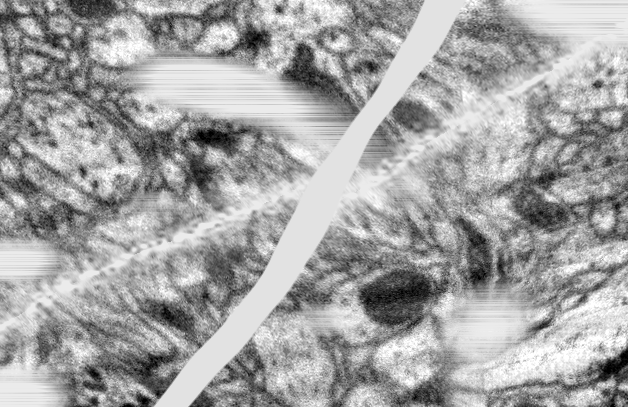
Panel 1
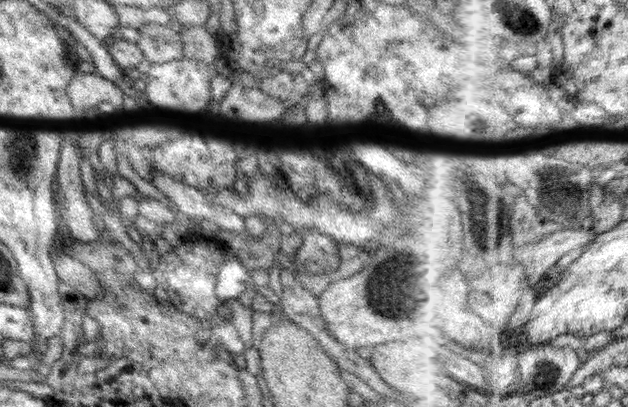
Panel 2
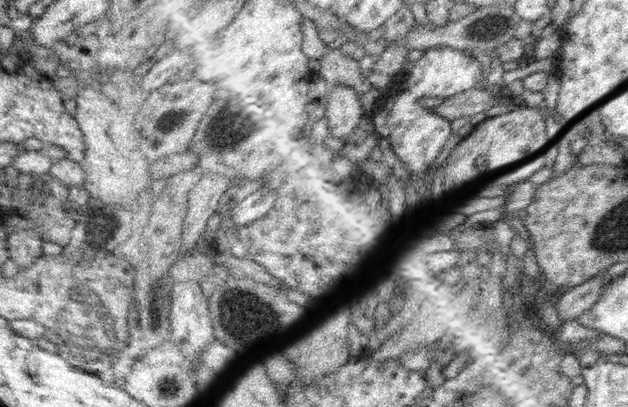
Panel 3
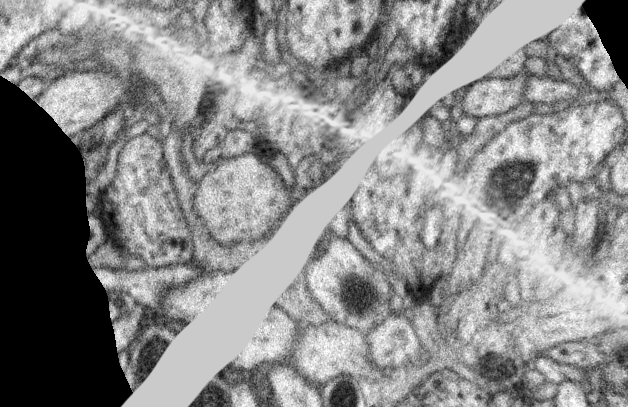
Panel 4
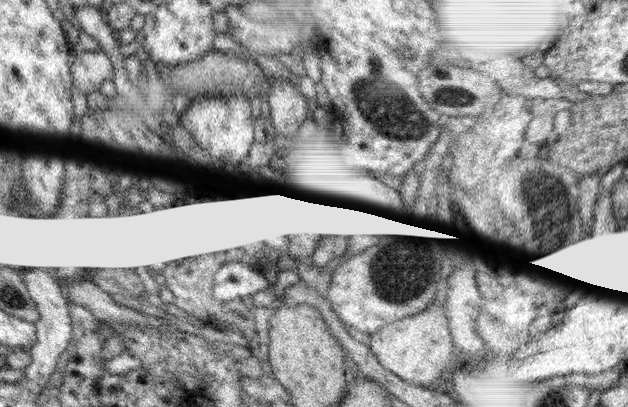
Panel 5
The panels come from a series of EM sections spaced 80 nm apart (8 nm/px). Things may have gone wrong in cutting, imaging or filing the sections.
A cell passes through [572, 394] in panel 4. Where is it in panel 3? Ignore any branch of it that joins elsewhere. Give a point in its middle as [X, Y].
[36, 164]

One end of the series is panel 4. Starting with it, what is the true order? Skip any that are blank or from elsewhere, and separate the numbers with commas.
4, 3, 1, 5, 2

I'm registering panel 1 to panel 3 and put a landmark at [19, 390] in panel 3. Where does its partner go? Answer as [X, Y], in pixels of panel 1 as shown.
[608, 340]

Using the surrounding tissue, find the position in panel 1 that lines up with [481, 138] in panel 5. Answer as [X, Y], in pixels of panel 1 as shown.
[478, 165]

